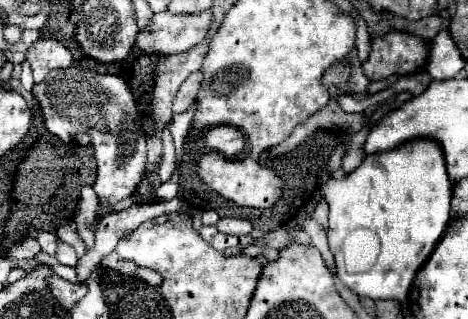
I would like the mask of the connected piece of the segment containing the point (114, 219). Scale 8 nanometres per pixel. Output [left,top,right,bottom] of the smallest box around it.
[75,199,189,283]

